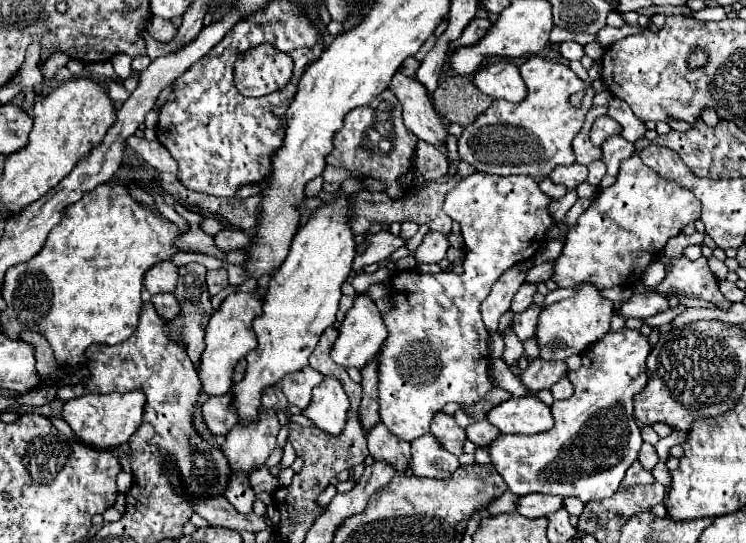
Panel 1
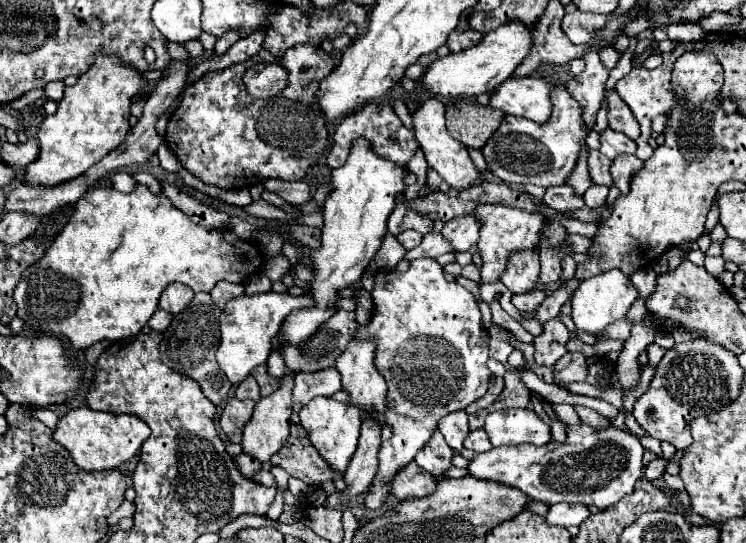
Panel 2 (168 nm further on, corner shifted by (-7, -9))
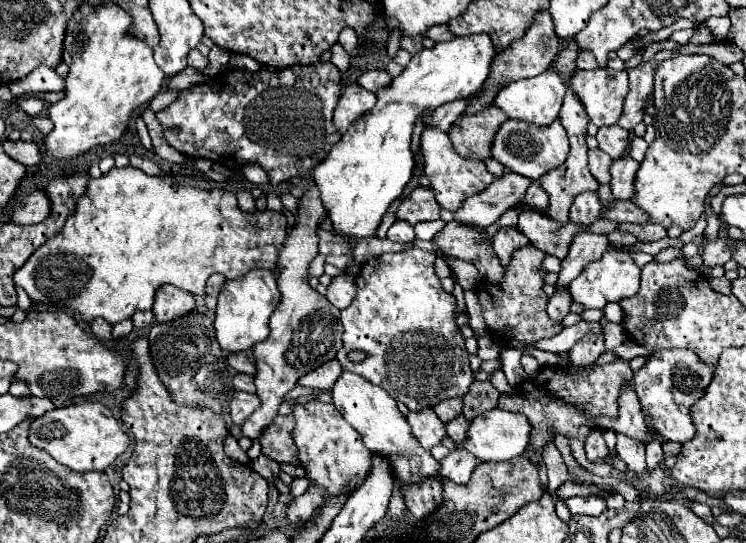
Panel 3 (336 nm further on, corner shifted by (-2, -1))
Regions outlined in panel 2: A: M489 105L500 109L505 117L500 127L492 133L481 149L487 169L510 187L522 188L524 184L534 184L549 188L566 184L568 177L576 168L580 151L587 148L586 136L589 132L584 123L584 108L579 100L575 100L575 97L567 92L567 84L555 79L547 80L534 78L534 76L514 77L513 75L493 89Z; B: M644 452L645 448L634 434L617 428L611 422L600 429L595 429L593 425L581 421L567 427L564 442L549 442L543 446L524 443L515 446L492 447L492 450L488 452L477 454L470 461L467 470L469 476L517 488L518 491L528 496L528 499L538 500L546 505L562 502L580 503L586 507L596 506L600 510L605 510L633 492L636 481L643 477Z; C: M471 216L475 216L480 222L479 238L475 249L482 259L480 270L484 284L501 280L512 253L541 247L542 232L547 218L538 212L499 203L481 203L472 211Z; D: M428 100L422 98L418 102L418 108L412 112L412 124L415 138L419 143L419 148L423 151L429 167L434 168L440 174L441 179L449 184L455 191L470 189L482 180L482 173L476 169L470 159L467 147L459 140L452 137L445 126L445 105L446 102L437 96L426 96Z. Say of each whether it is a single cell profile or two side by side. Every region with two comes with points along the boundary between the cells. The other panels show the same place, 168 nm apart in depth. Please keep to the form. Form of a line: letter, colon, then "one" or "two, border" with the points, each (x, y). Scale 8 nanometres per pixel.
A: two, border (550, 80), (551, 112), (543, 122), (536, 122), (518, 115), (505, 115)
B: one
C: one
D: one

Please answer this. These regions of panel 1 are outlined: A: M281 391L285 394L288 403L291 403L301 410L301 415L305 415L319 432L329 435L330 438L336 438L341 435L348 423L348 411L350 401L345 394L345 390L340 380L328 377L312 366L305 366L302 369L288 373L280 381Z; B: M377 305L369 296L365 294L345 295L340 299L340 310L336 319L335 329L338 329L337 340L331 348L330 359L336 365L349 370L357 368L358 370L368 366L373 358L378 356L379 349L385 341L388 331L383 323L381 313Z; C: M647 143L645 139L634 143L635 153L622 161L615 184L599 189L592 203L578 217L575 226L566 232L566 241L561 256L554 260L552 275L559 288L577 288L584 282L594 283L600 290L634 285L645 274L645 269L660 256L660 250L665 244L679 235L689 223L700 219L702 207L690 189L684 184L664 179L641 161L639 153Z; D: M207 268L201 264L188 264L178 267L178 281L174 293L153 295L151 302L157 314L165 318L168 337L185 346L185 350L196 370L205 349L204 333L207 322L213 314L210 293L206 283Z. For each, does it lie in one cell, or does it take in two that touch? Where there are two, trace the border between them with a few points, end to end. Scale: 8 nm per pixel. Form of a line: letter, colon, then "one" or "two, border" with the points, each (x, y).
A: two, border (325, 375), (322, 381), (311, 391), (309, 402), (301, 408)
B: two, border (356, 295), (356, 299), (342, 318), (339, 326)
C: one
D: two, border (174, 293), (177, 301), (177, 313), (172, 318), (166, 320)

